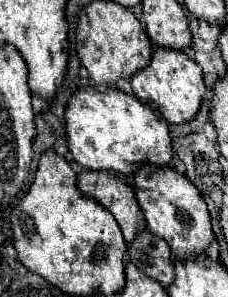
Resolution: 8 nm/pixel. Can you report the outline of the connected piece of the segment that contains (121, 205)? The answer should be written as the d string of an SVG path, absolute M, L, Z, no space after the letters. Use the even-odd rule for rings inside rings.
M80 171L78 189L114 215L126 241L134 241L134 237L146 229L144 213L134 197L134 189L122 181L118 173Z

